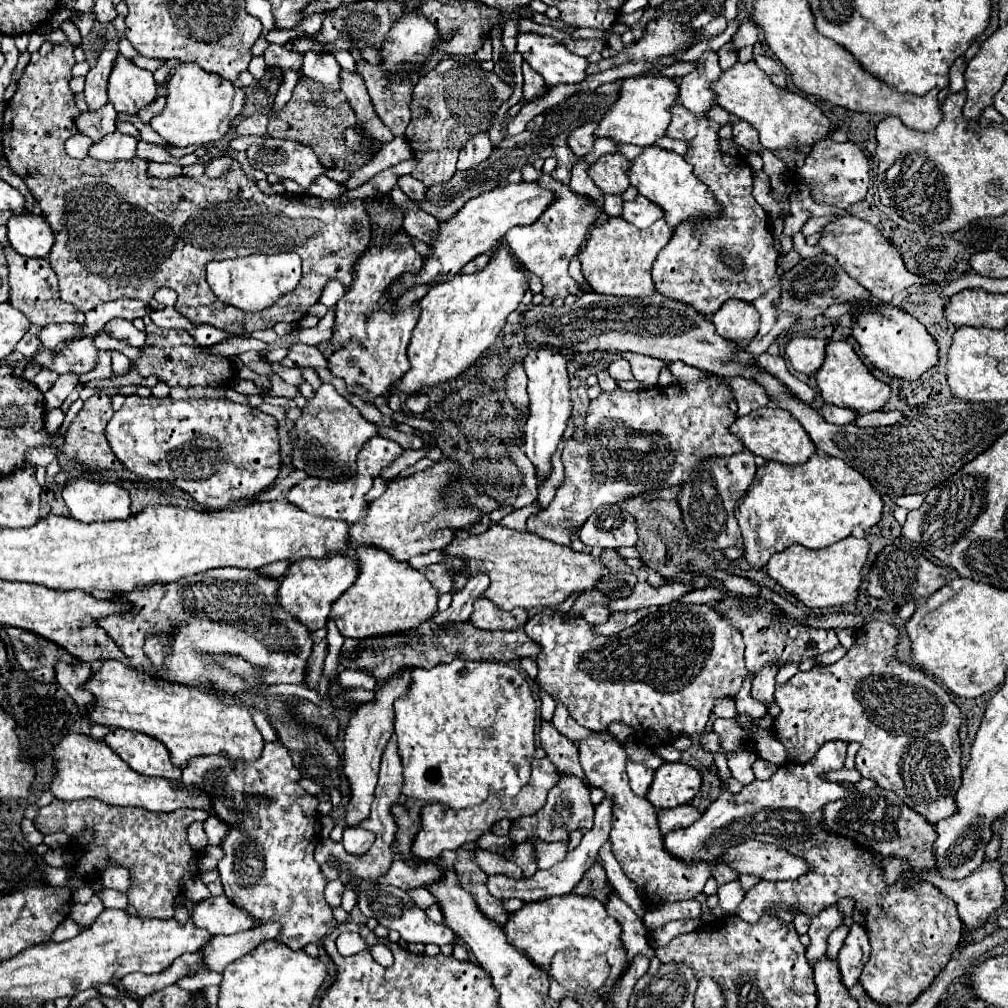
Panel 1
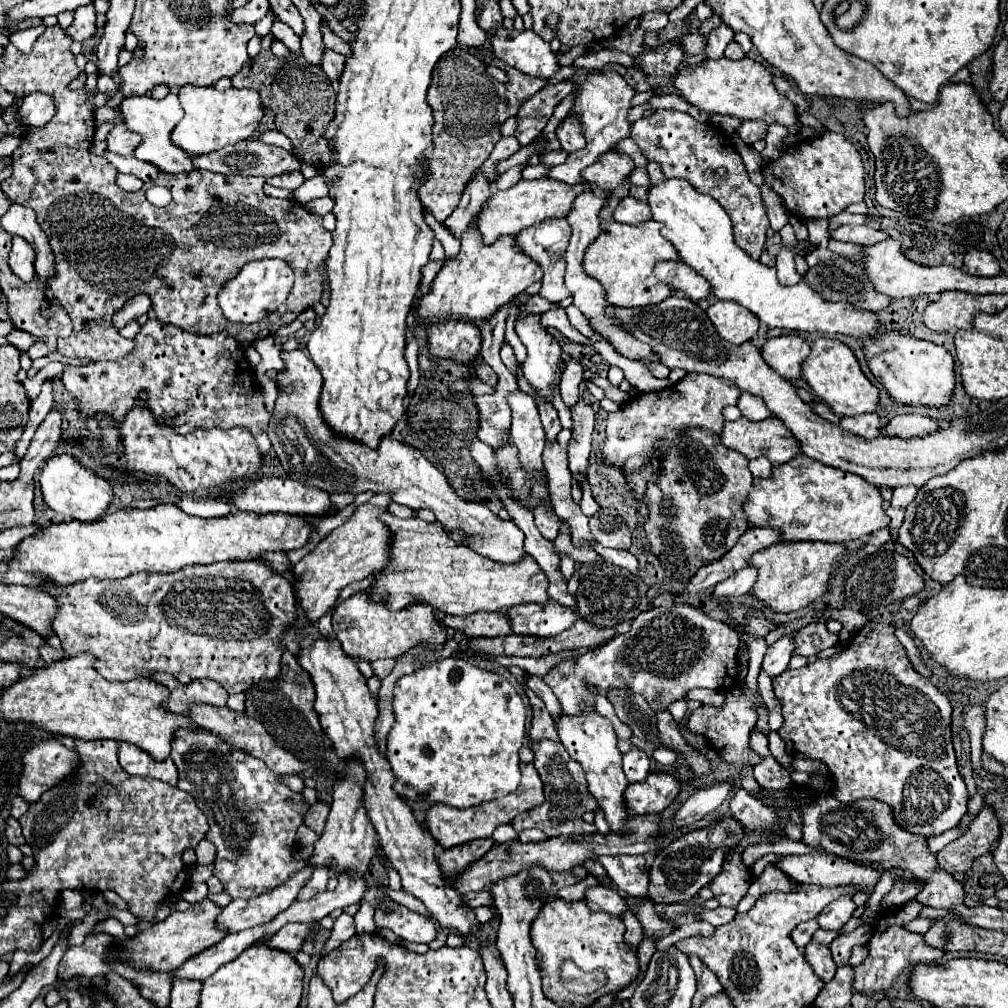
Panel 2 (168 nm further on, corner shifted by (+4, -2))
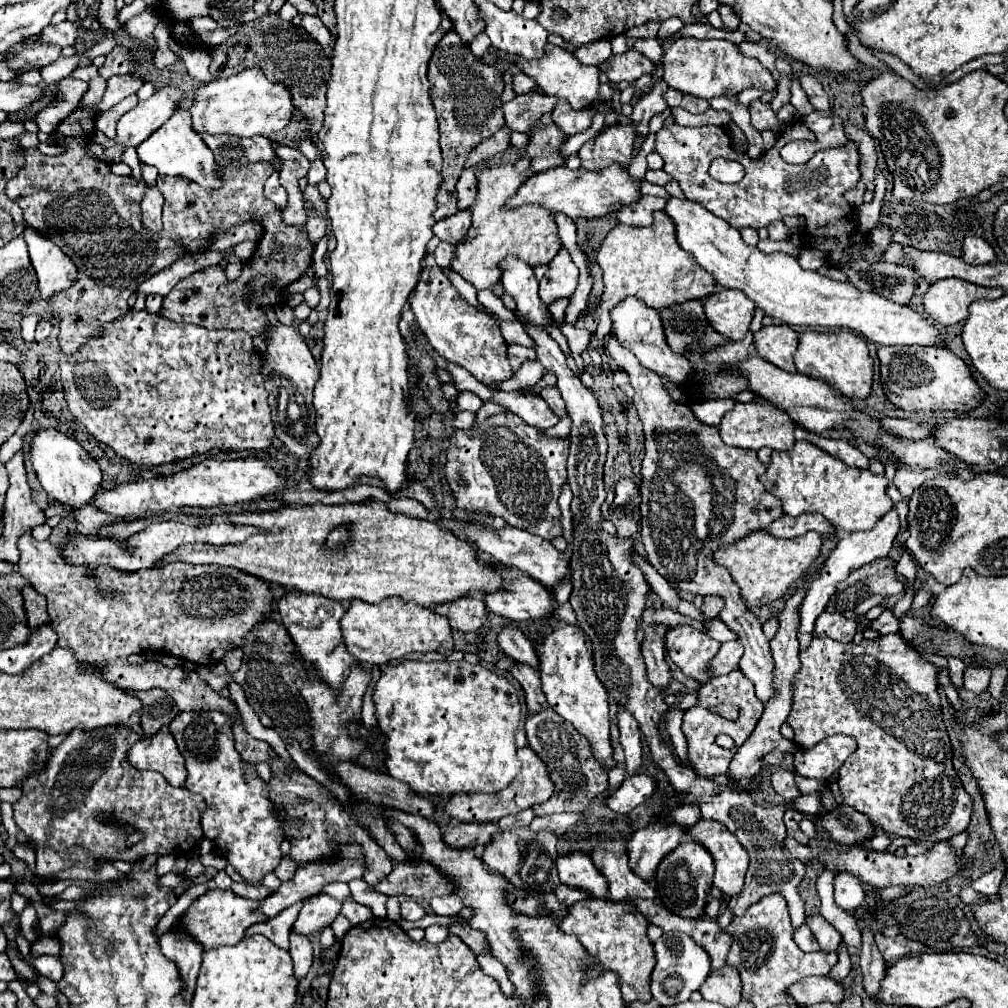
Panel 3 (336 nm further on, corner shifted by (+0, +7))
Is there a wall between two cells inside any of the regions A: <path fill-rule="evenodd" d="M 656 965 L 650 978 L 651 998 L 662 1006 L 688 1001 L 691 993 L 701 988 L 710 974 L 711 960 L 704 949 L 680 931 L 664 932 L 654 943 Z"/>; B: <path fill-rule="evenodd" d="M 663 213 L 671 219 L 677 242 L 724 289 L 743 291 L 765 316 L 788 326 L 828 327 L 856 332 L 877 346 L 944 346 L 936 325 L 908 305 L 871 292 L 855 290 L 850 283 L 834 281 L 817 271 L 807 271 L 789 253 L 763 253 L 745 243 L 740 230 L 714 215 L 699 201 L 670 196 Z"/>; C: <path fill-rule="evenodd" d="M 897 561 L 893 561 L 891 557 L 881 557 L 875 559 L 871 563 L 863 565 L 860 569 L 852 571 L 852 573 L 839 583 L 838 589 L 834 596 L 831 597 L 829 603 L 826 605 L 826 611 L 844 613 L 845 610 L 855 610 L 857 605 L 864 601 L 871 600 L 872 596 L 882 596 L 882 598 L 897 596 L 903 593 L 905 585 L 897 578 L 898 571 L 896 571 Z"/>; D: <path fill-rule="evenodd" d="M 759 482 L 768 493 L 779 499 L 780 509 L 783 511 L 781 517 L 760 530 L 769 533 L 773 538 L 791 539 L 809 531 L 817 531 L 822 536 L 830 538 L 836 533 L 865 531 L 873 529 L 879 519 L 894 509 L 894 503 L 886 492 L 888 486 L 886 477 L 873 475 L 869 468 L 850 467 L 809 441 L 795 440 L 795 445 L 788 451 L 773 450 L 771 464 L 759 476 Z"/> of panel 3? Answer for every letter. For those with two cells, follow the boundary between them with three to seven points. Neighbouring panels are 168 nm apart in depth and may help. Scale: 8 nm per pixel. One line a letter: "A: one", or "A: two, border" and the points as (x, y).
A: one
B: one
C: one
D: two, border (783, 514), (797, 516), (805, 512), (818, 513), (837, 532)

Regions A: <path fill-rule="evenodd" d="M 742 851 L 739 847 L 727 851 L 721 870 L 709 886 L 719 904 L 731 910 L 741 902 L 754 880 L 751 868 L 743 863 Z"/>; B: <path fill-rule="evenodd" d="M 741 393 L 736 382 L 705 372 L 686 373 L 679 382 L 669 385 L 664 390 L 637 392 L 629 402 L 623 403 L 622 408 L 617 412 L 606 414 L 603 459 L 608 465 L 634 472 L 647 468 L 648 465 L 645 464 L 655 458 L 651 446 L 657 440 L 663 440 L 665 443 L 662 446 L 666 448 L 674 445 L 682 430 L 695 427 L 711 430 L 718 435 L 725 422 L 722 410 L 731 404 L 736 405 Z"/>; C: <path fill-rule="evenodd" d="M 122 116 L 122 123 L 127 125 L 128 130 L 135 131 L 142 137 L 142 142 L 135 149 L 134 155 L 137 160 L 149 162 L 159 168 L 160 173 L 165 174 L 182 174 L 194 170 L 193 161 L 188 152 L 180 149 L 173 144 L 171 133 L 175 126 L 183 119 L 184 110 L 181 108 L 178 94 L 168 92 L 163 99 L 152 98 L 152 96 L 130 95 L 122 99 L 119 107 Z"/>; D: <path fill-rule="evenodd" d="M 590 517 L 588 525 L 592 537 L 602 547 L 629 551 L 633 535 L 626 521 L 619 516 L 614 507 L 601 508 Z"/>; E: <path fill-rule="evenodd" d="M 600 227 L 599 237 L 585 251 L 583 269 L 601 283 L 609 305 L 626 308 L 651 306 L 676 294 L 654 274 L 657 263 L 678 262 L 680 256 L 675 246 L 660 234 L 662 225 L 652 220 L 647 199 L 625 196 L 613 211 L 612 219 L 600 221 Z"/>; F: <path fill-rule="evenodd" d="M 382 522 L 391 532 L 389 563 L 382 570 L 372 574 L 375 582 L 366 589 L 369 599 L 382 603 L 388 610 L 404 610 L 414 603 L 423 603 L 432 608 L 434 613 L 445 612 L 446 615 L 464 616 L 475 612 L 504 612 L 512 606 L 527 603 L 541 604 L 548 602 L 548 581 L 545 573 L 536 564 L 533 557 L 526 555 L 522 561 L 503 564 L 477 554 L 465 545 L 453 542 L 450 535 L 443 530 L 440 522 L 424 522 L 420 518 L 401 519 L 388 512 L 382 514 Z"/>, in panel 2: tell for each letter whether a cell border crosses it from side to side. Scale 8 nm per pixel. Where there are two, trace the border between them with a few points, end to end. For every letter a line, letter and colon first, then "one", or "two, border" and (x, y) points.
A: one
B: one
C: one
D: one
E: two, border (612, 219), (620, 223), (633, 225), (651, 219)
F: one

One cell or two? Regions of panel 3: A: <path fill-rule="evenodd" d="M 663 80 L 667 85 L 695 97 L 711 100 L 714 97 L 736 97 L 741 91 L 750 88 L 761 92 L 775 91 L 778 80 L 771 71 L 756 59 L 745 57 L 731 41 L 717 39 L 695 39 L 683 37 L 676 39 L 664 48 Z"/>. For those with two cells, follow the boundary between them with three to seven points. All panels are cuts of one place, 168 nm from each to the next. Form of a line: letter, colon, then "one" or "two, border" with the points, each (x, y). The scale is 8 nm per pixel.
A: one

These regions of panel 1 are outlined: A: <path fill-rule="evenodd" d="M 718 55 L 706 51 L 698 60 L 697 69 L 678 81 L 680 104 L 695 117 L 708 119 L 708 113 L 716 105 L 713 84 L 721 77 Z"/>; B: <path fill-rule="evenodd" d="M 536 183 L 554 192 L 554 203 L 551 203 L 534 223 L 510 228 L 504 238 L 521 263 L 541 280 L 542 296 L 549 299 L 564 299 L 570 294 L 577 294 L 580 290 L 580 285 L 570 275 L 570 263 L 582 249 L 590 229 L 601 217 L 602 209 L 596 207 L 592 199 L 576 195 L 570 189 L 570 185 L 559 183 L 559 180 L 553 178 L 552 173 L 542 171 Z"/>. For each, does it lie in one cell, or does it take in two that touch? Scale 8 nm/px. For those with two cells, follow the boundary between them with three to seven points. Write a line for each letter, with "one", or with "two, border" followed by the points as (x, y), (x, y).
A: one
B: one

